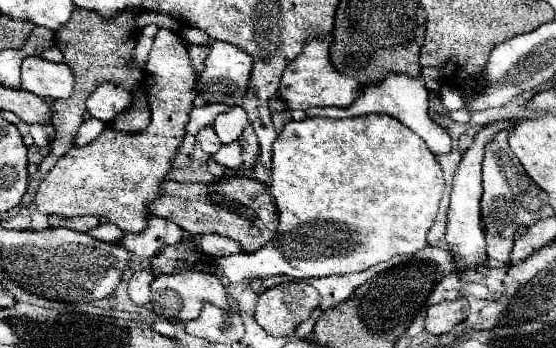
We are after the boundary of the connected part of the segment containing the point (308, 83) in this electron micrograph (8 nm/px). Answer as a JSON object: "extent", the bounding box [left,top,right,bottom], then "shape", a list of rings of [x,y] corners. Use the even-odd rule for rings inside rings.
{"extent":[279,35,359,111],"shape":[[[331,35],[323,39],[311,39],[303,47],[303,53],[283,73],[279,95],[283,97],[289,109],[307,111],[309,107],[349,107],[359,97],[359,83],[355,83],[345,75],[339,75],[331,67],[331,61],[327,57],[329,45],[331,45]]]}

